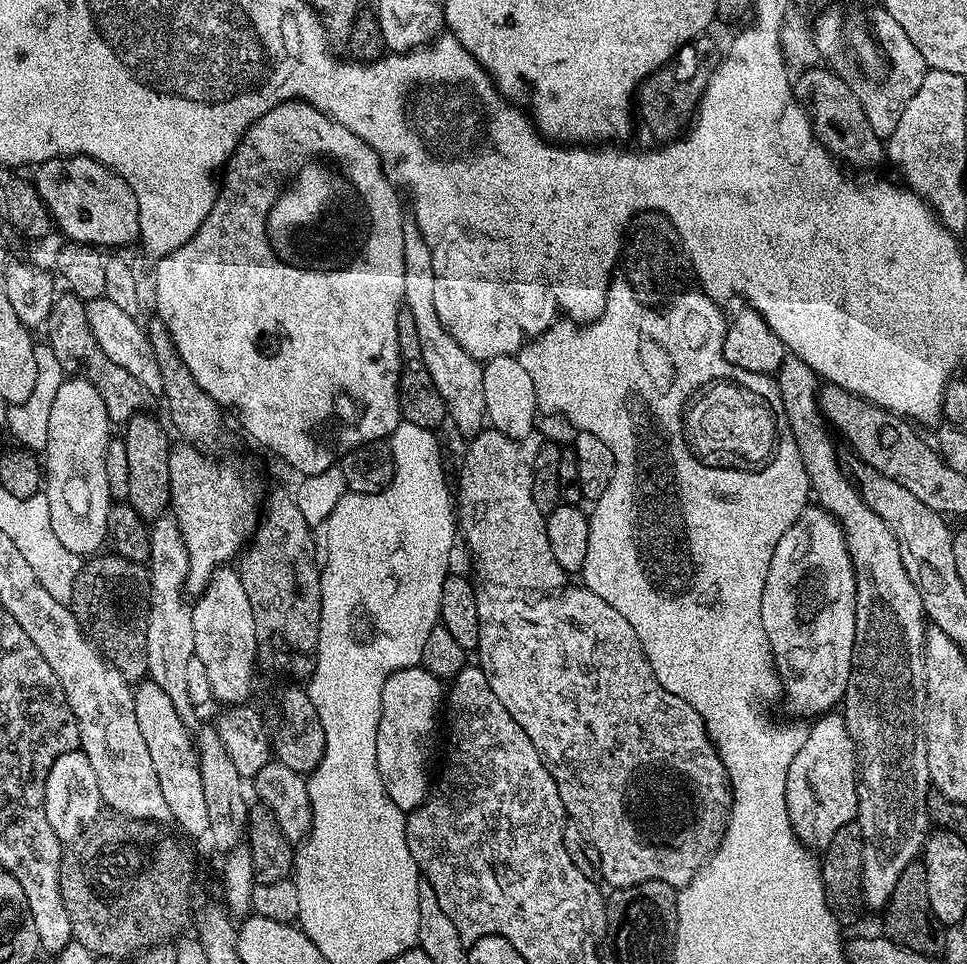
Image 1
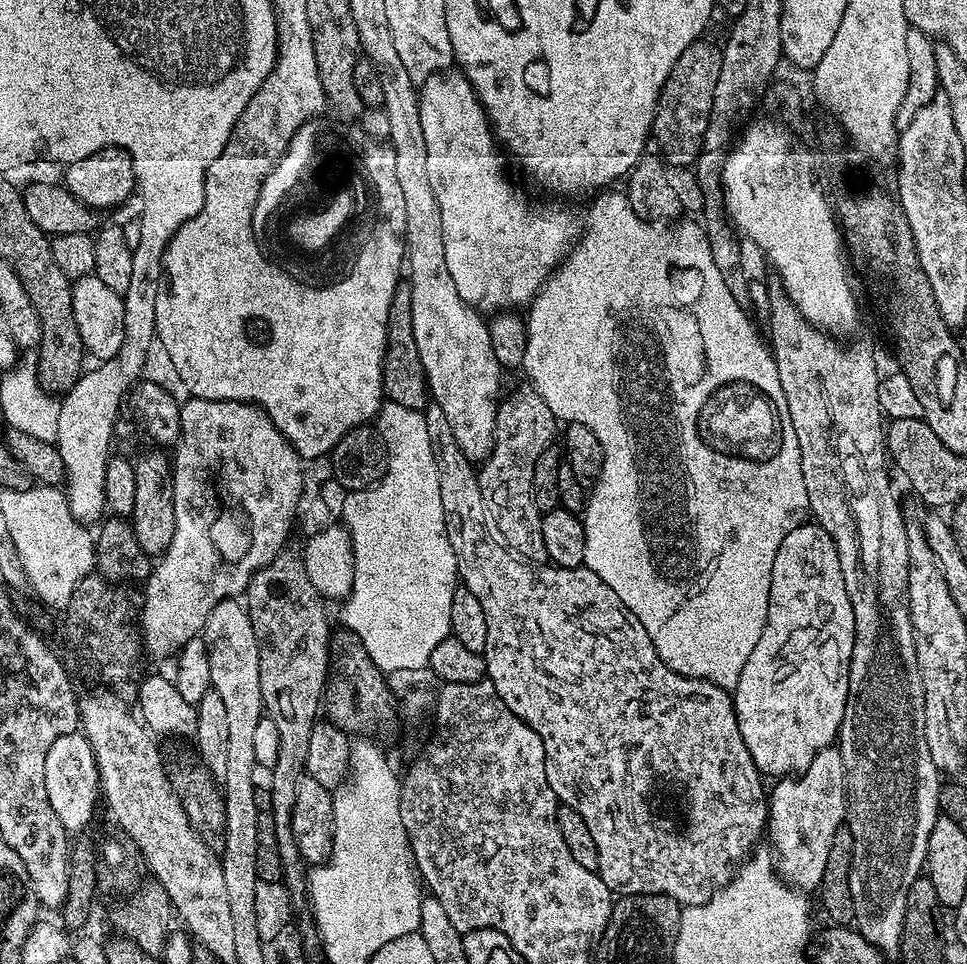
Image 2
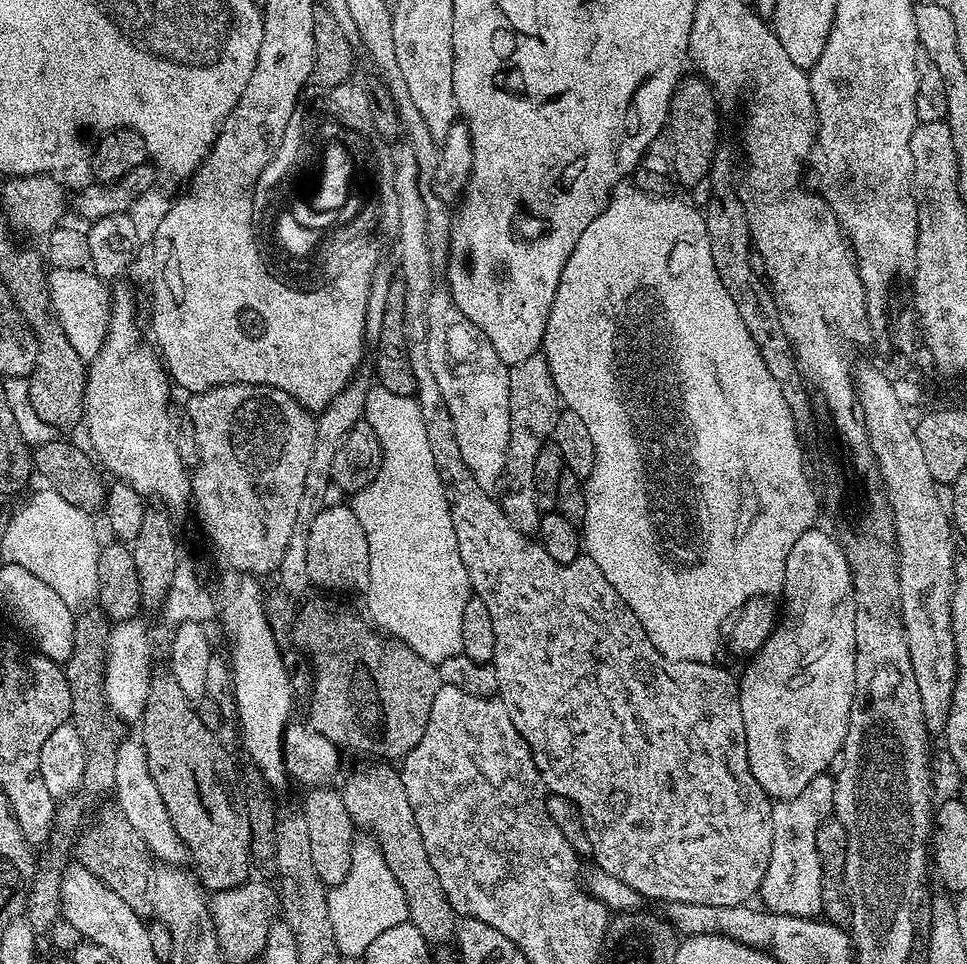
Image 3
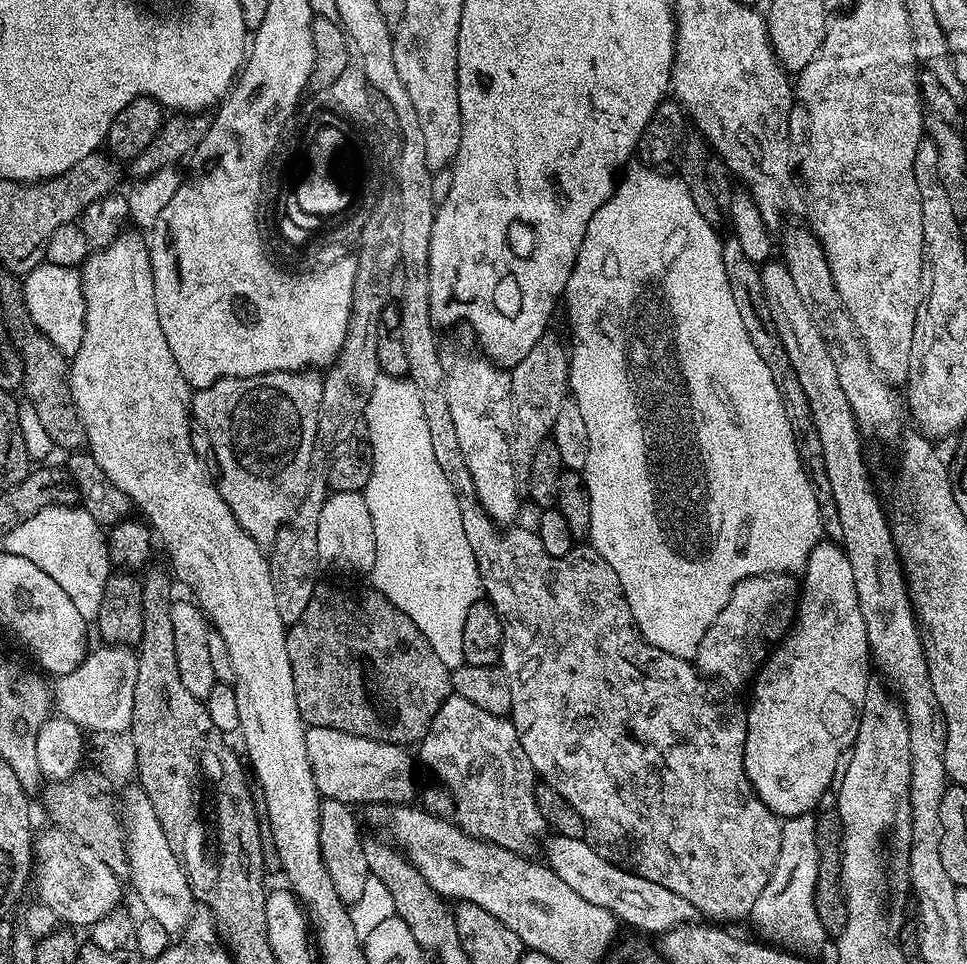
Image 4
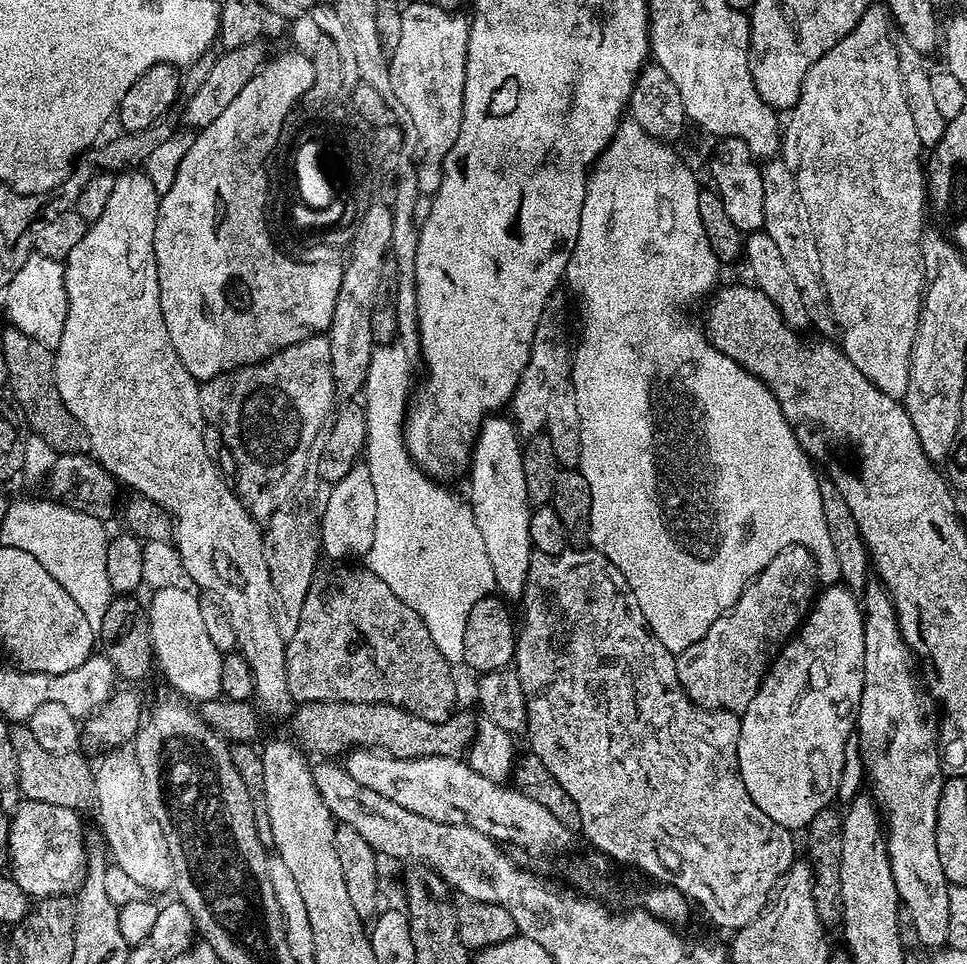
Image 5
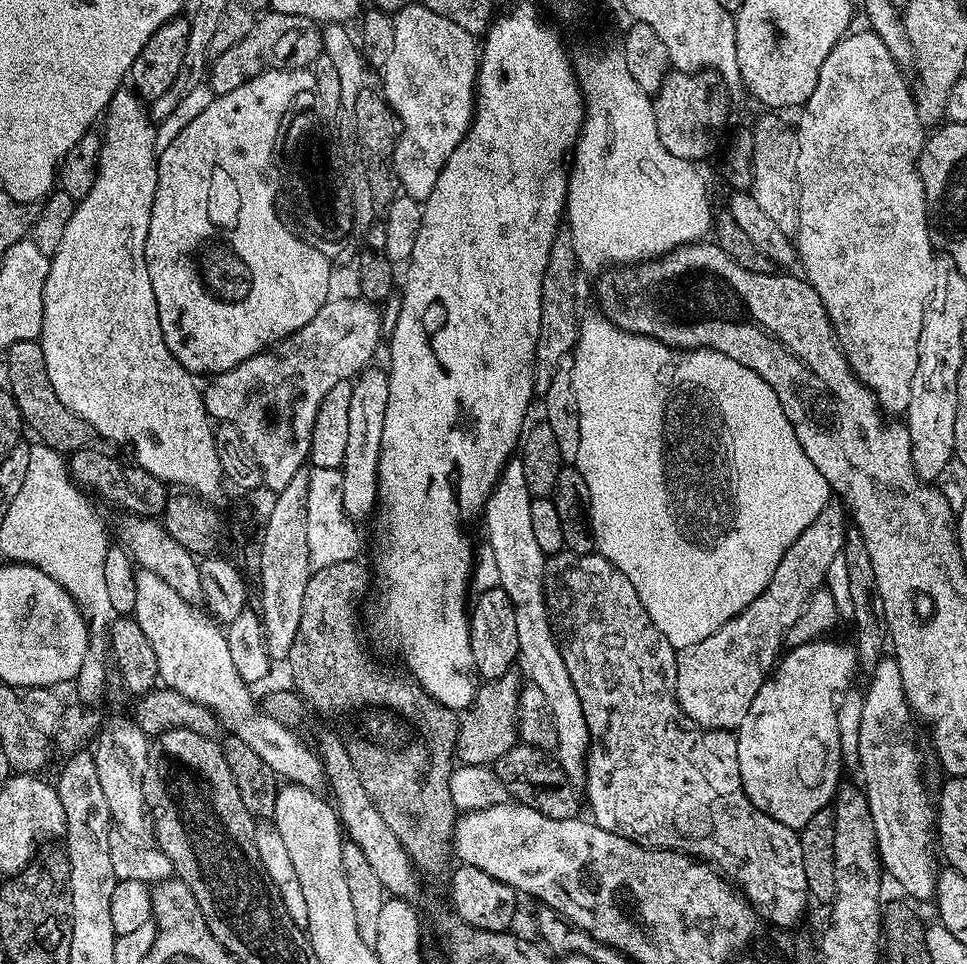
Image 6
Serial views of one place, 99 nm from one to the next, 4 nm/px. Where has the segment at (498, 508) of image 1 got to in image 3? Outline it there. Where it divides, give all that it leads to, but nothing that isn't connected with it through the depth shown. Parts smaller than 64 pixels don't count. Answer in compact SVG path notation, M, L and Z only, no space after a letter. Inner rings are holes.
M542 354L526 358L526 362L521 364L511 365L508 369L508 377L510 378L510 446L504 467L503 483L506 487L499 493L498 499L506 518L510 518L512 525L520 532L532 534L539 529L542 515L536 505L534 458L538 458L538 450L542 450L542 446L553 439L556 423L562 411L562 401L556 393L548 359Z

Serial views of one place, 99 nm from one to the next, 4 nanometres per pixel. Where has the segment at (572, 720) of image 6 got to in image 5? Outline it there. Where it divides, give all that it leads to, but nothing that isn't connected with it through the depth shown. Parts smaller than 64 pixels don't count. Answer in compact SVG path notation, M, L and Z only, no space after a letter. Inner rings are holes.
M489 415L480 427L476 447L472 449L471 476L466 500L472 506L474 522L478 522L482 542L486 542L490 566L494 566L495 591L505 601L519 601L524 595L534 555L530 542L530 514L533 505L529 504L526 494L526 474L522 474L522 440L515 423L507 415Z

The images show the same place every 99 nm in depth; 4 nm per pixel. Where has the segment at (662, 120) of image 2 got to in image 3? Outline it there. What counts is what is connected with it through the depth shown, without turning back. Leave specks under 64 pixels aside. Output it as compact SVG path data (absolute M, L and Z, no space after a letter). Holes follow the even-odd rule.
M696 74L685 75L672 94L672 101L668 107L666 136L671 141L673 148L675 183L680 183L684 188L696 188L703 180L705 183L709 179L712 162L718 151L716 139L720 136L720 116L716 113L716 104L718 105L718 97L712 85Z

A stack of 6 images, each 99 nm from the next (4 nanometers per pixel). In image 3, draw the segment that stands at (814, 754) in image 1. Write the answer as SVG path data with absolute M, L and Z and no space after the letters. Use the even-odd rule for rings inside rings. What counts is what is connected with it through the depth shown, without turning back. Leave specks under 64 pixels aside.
M825 774L814 778L814 782L810 782L802 794L773 803L774 842L770 866L758 893L759 899L764 899L763 907L767 911L811 918L821 915L822 866L818 854L818 828L823 820L833 815L835 793L835 779Z

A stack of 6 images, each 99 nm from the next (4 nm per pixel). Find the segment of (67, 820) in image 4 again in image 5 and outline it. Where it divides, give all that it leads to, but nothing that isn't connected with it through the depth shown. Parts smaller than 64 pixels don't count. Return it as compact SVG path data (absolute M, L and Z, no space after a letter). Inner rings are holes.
M26 726L13 727L10 735L14 746L14 758L18 766L20 795L24 800L50 802L54 806L64 806L75 810L84 810L87 804L89 806L93 803L94 772L90 766L88 769L87 762L80 757L80 754L68 759L50 754L50 750L42 750L38 738L34 738L34 734Z

